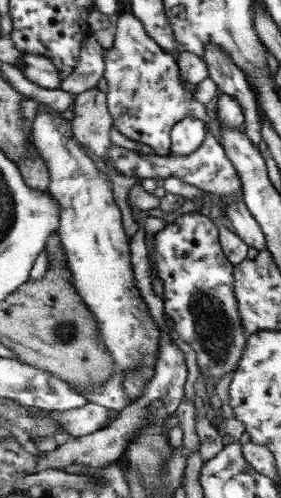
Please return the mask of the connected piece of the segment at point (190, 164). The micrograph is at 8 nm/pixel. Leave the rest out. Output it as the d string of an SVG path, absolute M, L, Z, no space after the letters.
M210 132L205 133L205 142L196 153L189 156L172 156L144 154L140 151L129 150L121 146L113 146L106 154L108 156L108 166L118 170L123 176L138 177L139 180L145 178L166 179L176 177L181 181L203 190L205 193L213 193L218 196L220 205L225 203L228 198L236 200L242 198L241 188L237 173L231 161L226 157L223 147Z

